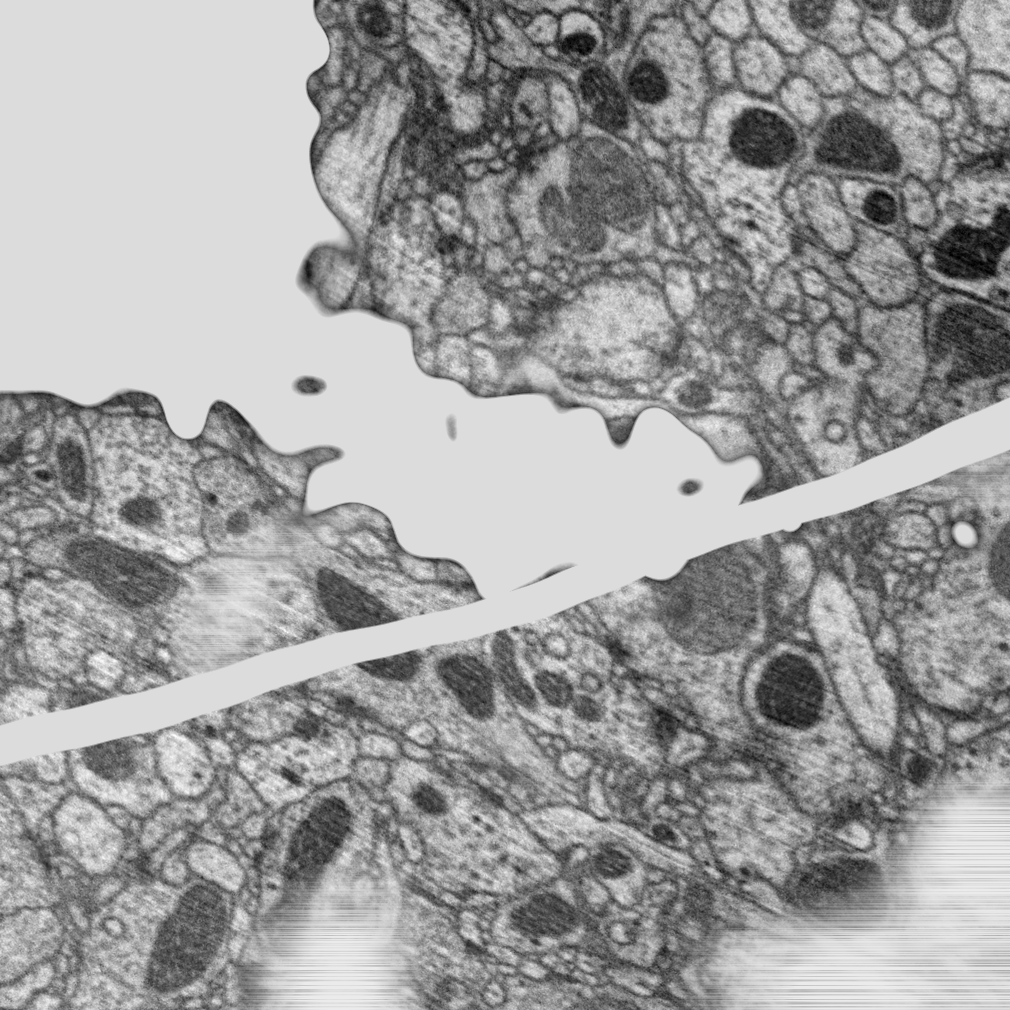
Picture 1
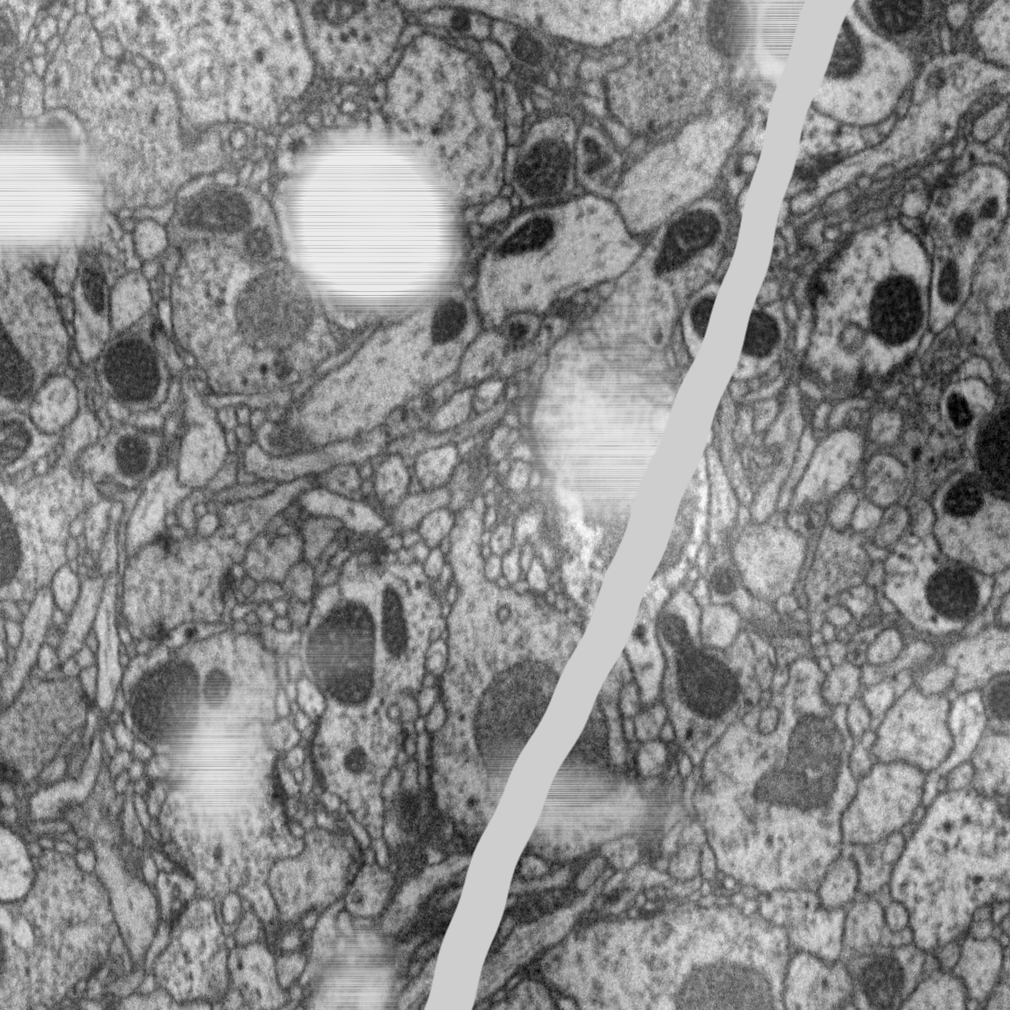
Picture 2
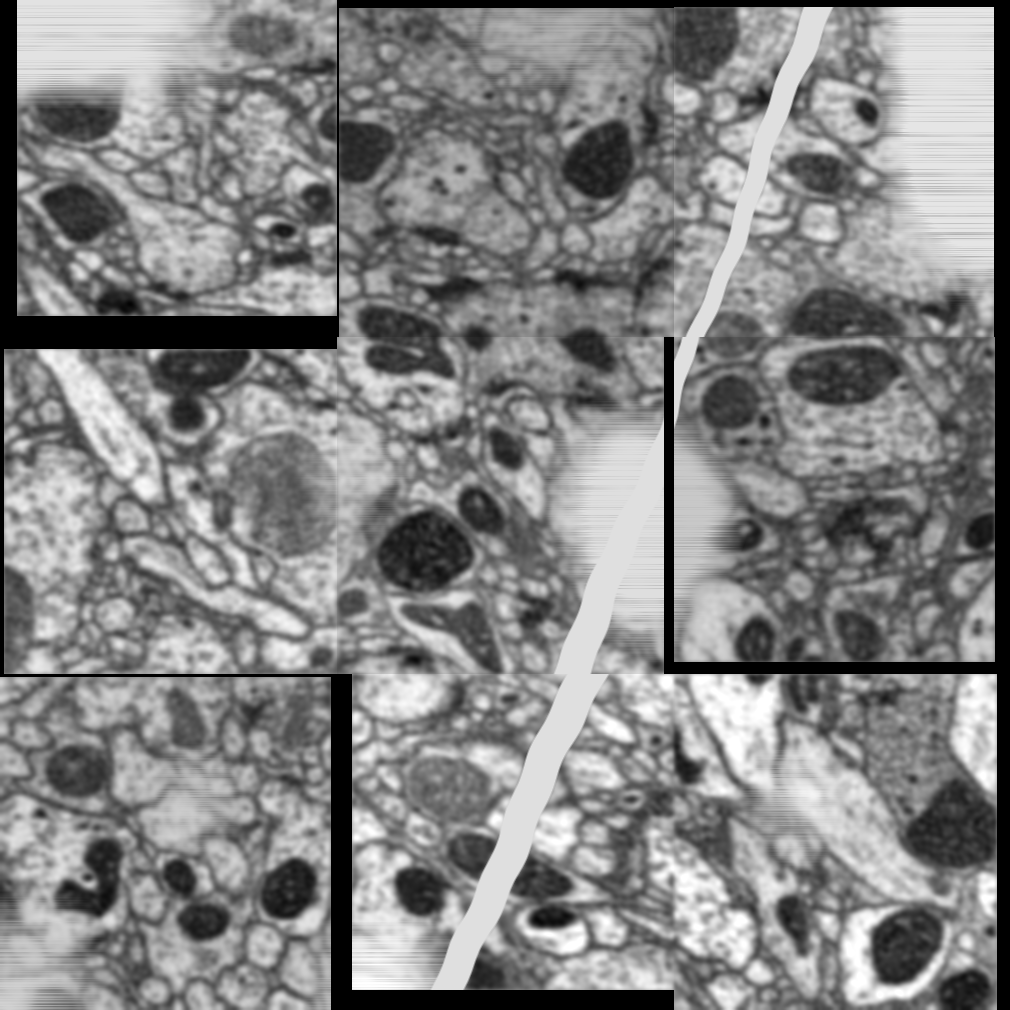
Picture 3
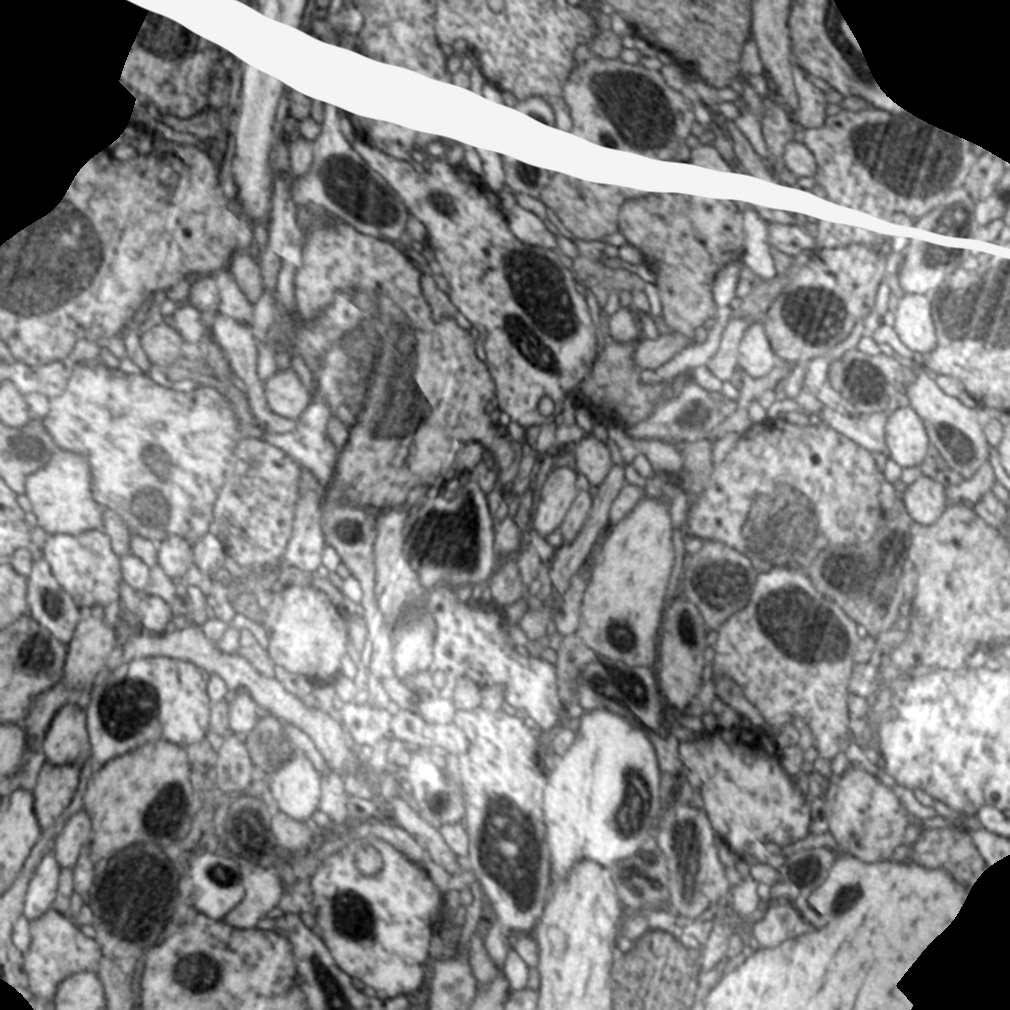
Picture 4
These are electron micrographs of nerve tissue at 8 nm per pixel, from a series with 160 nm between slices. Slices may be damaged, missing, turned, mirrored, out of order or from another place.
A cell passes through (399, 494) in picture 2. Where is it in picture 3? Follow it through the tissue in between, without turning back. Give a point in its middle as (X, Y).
(530, 414)

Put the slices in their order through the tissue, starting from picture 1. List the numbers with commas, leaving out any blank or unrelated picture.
1, 3, 4, 2

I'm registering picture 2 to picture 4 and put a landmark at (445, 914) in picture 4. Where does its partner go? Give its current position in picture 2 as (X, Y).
(820, 257)

